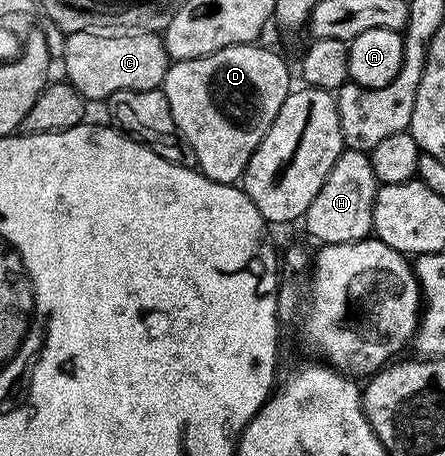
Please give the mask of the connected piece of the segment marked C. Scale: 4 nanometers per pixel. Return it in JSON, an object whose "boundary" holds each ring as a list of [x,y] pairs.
{"boundary":[[[90,31],[87,33],[71,33],[65,39],[64,76],[85,98],[86,102],[104,102],[115,91],[147,91],[161,89],[165,84],[165,76],[170,67],[169,52],[165,49],[165,42],[156,33],[140,31],[121,31],[118,37],[108,37],[105,31]]]}

